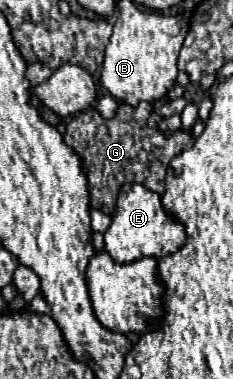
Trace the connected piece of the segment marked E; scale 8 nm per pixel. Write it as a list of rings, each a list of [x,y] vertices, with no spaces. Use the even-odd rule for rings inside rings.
[[[124,183],[116,201],[112,225],[104,233],[106,251],[116,263],[132,263],[140,257],[166,257],[176,253],[186,241],[186,231],[180,221],[164,211],[160,195],[138,183]]]

